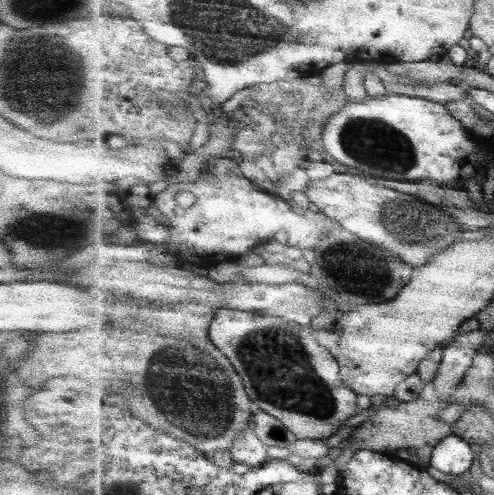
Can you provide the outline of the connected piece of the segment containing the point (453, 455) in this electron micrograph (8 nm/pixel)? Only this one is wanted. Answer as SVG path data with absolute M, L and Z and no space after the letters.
M459 435L448 436L435 448L431 464L444 474L460 475L472 470L476 462L476 454L470 441Z

